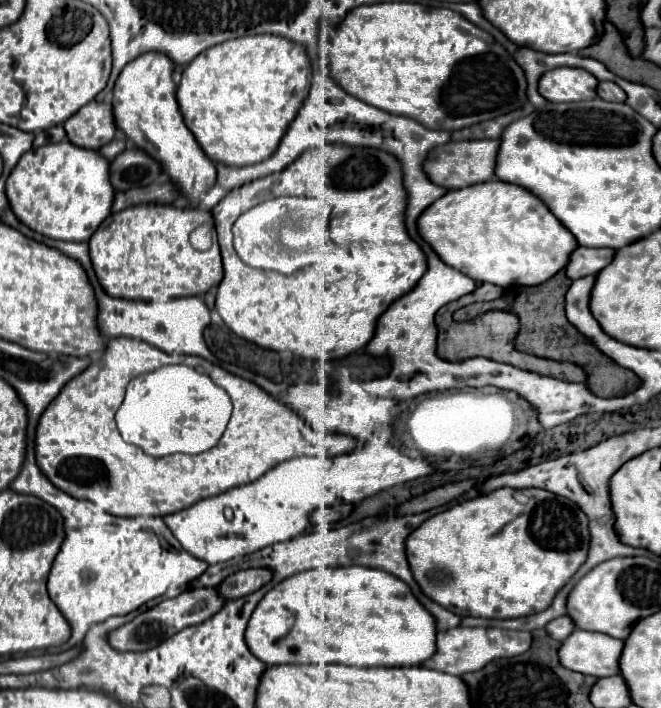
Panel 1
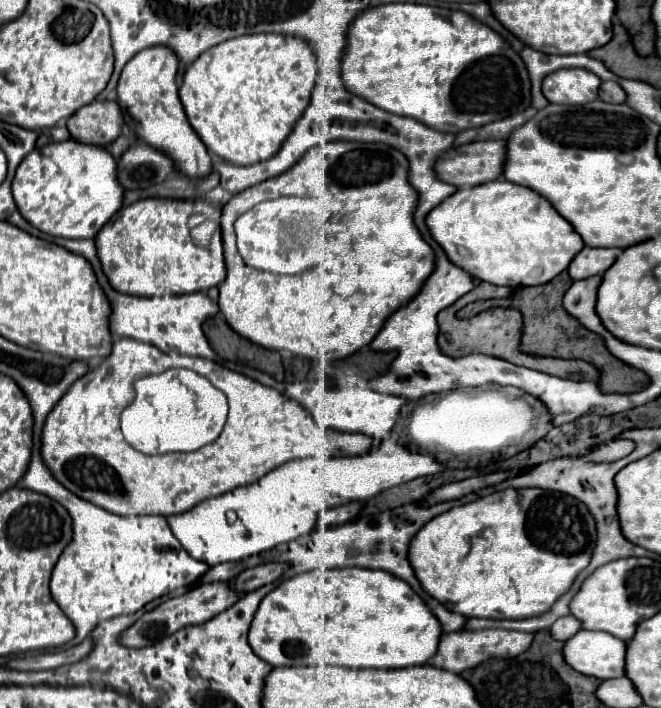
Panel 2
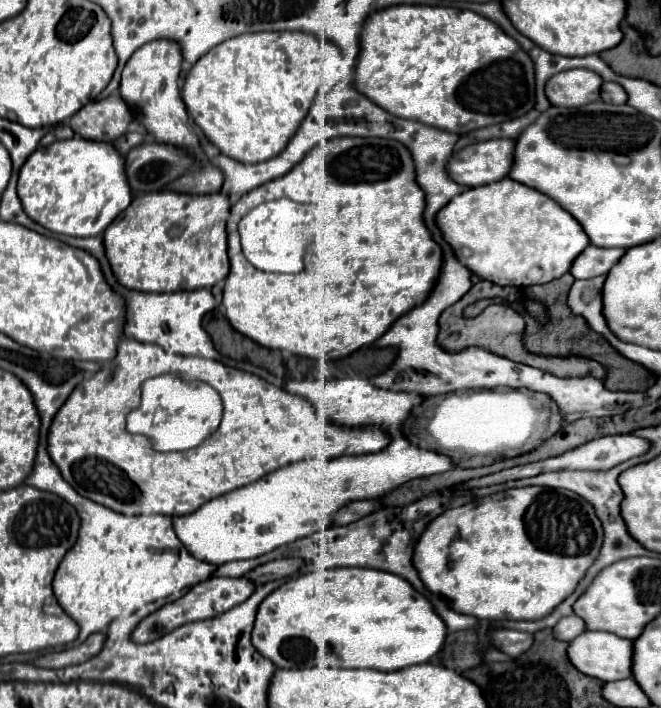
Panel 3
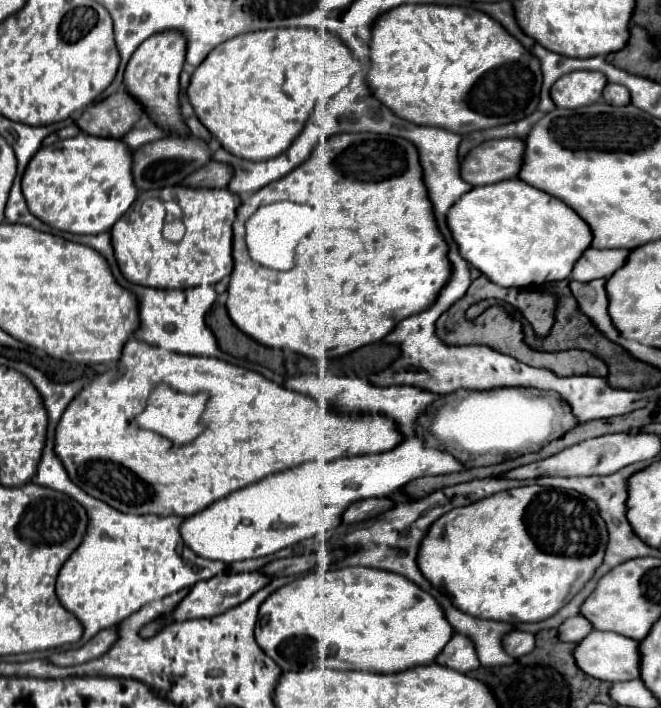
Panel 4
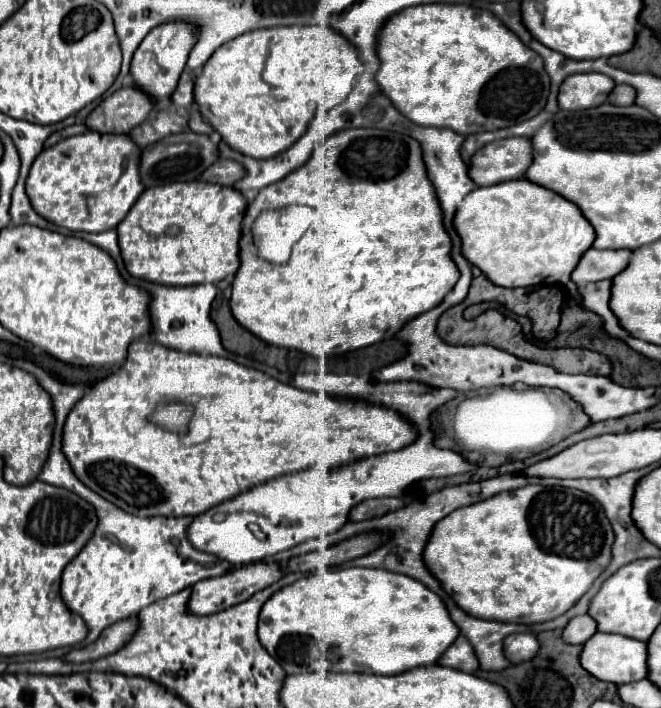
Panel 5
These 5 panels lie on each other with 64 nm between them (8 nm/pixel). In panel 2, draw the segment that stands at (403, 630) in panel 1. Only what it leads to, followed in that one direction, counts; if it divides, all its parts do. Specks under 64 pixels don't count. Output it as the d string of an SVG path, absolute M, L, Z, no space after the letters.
M334 568L312 570L284 580L264 596L254 614L248 642L252 650L276 666L346 666L346 668L406 668L426 664L438 650L442 636L440 622L430 608L416 596L408 582L384 570L368 568Z

